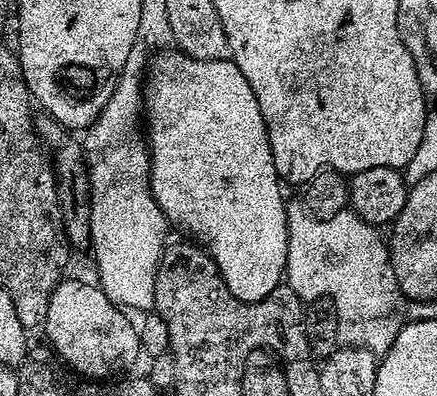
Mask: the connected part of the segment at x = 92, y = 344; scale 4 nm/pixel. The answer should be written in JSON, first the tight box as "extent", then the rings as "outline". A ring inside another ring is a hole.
{"extent":[46,280,141,378],"outline":[[[60,280],[49,298],[46,343],[70,371],[84,378],[111,378],[141,356],[139,334],[136,325],[127,321],[128,313],[109,300],[102,288],[91,284]]]}

